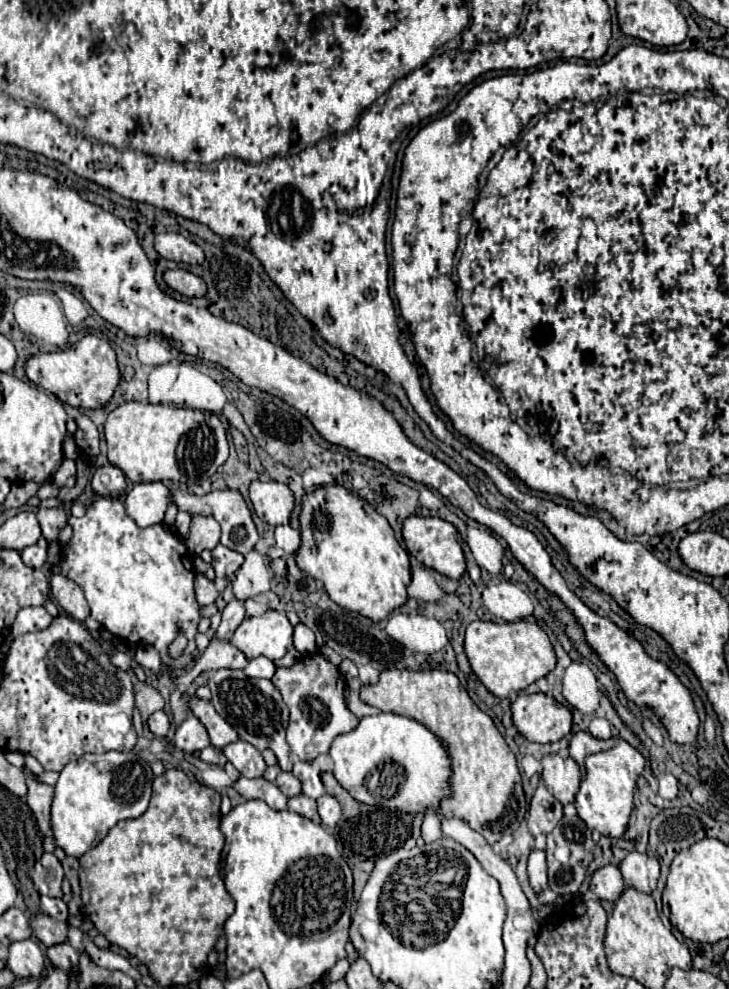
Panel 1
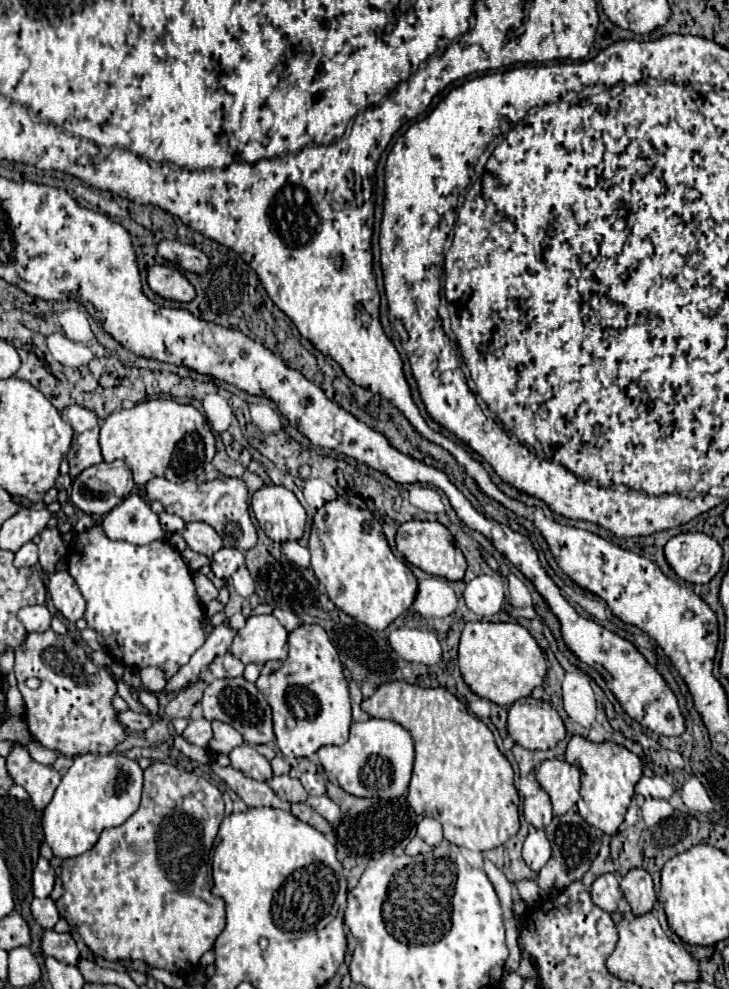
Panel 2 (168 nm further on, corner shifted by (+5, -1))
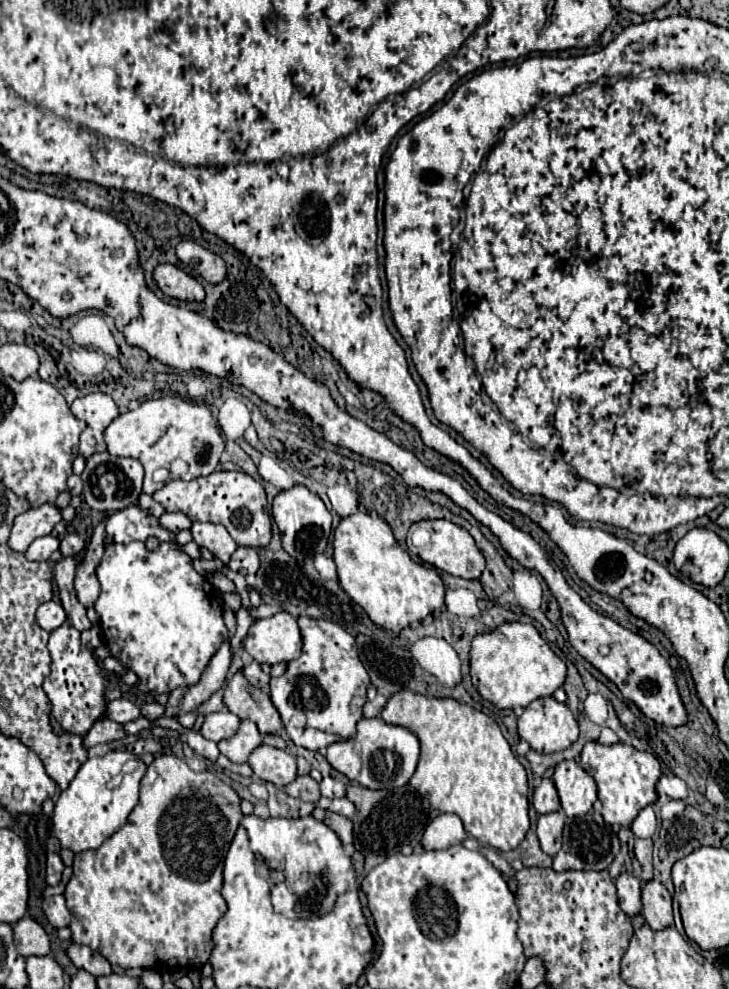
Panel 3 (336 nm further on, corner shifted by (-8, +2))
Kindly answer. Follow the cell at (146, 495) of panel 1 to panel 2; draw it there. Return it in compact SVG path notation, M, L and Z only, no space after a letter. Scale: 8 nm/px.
M132 492L126 500L122 500L122 504L110 510L102 520L102 526L108 538L126 540L140 546L164 538L158 516L152 512L150 502L138 492Z

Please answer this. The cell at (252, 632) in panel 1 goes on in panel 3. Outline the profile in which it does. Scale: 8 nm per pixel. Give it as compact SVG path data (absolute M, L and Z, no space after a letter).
M279 611L269 619L255 619L245 637L245 651L257 663L275 665L293 661L301 653L297 621L287 611Z

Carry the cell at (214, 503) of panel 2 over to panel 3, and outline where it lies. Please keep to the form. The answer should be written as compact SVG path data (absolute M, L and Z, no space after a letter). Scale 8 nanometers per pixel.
M215 471L193 481L173 479L153 493L153 499L165 507L167 513L181 511L191 521L209 521L223 525L237 545L261 549L271 541L271 517L267 511L265 489L245 471Z

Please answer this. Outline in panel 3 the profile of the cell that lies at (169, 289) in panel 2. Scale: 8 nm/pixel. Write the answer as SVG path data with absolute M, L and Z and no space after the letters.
M171 263L157 265L153 271L153 279L167 297L175 297L181 301L203 301L205 299L205 291L201 283Z

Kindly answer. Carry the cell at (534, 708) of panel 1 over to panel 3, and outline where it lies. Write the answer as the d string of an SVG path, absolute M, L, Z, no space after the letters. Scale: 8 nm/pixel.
M545 697L525 707L519 717L519 737L537 753L557 753L577 741L579 727L565 703Z

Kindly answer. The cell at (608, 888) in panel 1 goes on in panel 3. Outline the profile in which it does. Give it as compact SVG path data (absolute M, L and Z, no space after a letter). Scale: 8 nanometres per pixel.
M619 875L615 879L617 885L617 895L619 895L619 905L621 909L629 915L635 917L641 913L641 881L633 875Z

